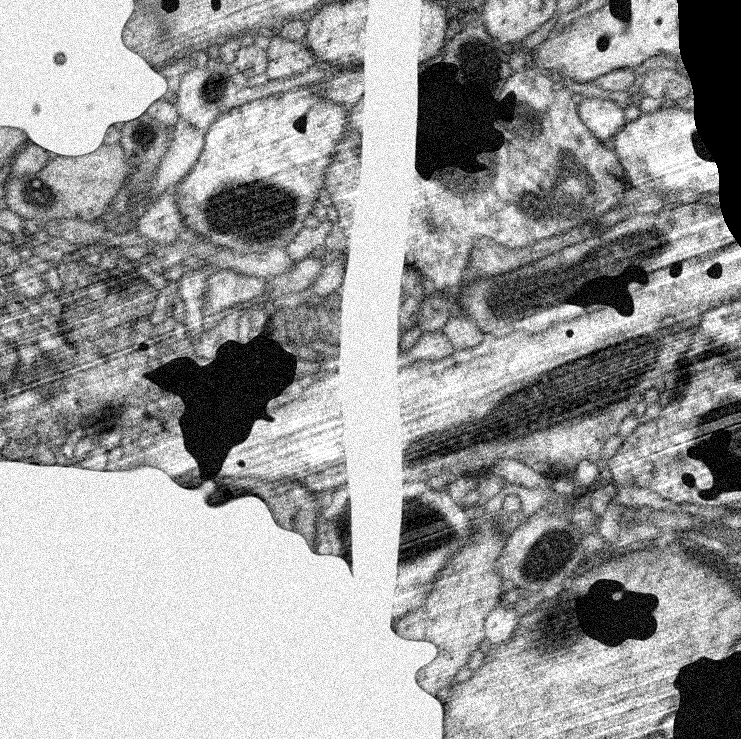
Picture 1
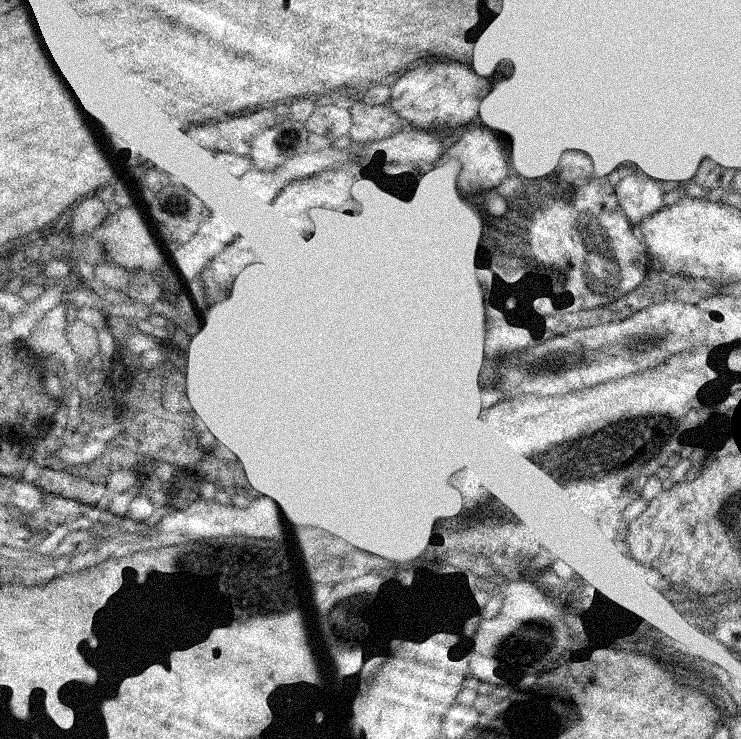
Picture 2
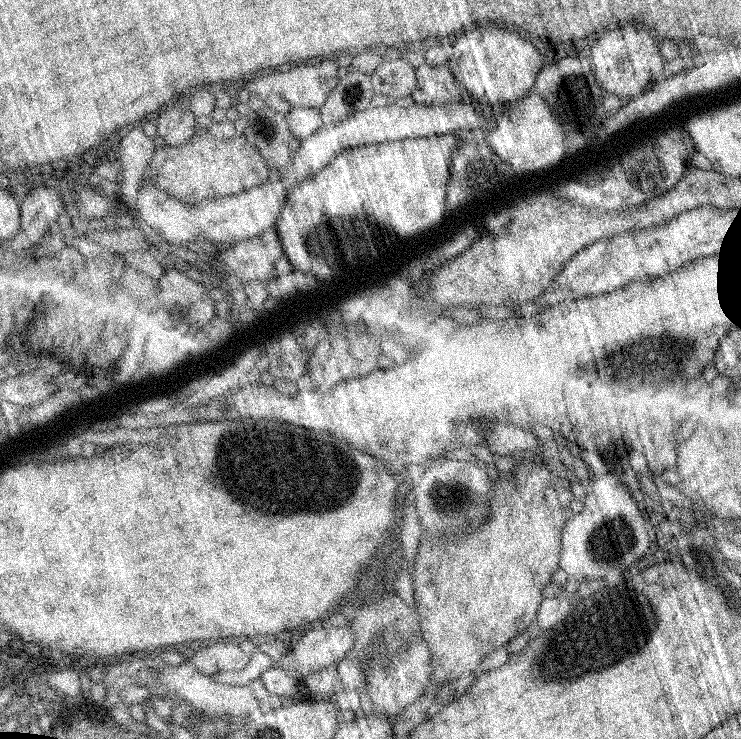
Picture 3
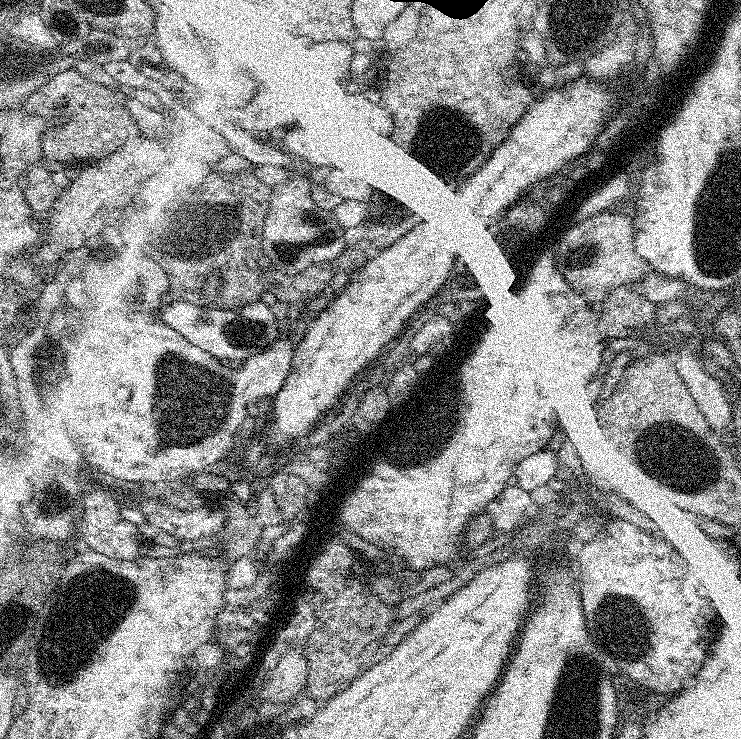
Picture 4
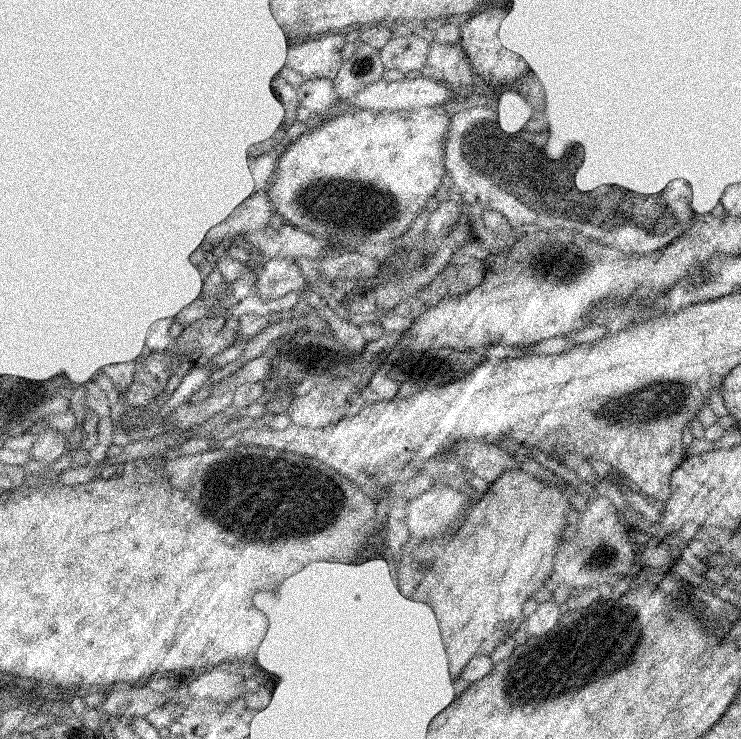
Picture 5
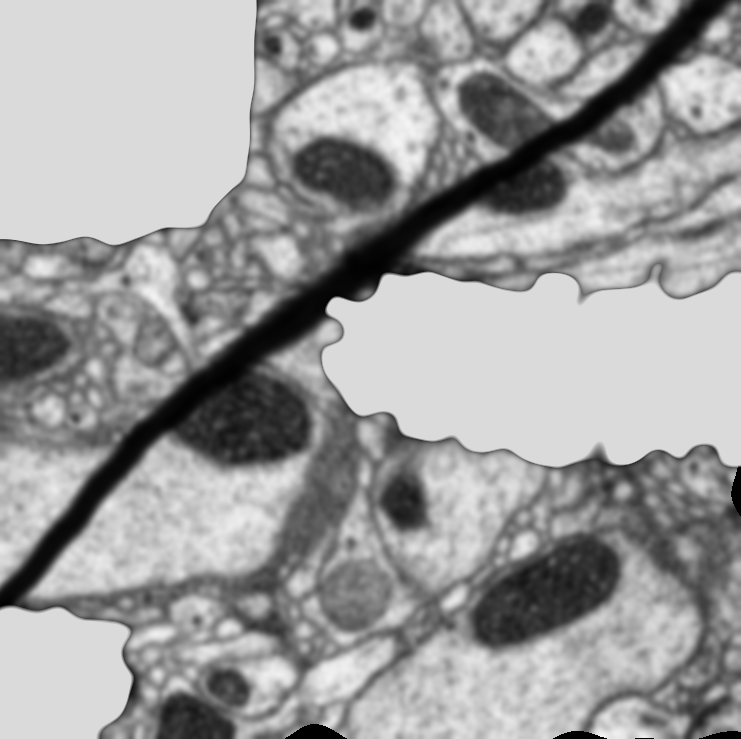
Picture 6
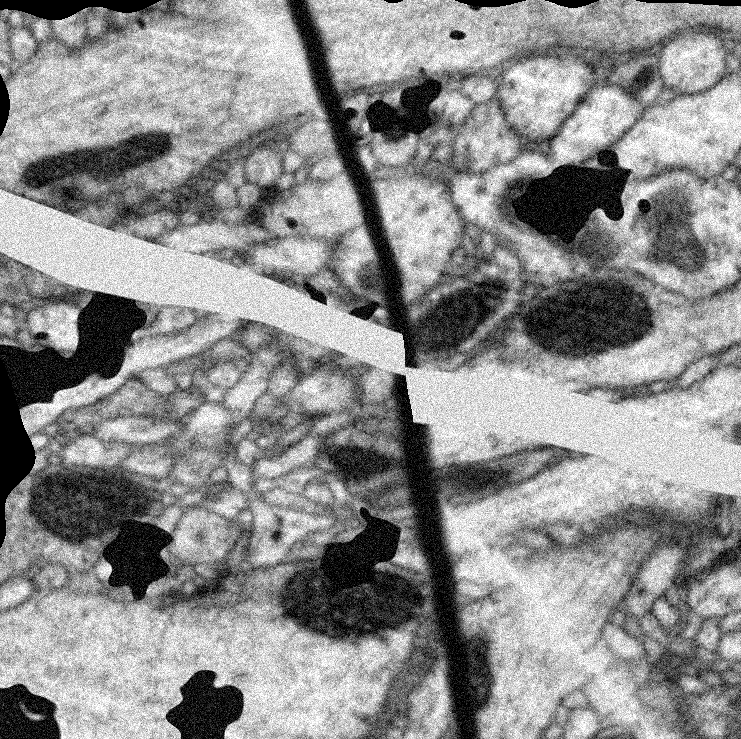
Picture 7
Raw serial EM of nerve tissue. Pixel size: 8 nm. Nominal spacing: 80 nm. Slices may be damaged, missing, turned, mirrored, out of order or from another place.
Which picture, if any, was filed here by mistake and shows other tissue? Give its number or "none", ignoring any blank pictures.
4

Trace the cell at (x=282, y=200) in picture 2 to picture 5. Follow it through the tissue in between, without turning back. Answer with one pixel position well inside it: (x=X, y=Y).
(x=364, y=177)

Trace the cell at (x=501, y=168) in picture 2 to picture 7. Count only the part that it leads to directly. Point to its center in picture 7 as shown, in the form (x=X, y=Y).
(x=603, y=117)

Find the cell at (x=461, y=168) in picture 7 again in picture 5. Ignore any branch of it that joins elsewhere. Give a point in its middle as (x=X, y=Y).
(x=447, y=64)

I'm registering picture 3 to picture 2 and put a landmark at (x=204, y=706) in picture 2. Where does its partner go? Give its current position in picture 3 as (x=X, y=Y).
(x=244, y=593)

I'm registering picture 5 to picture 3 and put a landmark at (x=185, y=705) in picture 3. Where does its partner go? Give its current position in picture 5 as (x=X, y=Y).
(x=175, y=731)

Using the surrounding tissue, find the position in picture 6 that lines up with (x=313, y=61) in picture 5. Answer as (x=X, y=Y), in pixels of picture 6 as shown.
(x=313, y=12)

